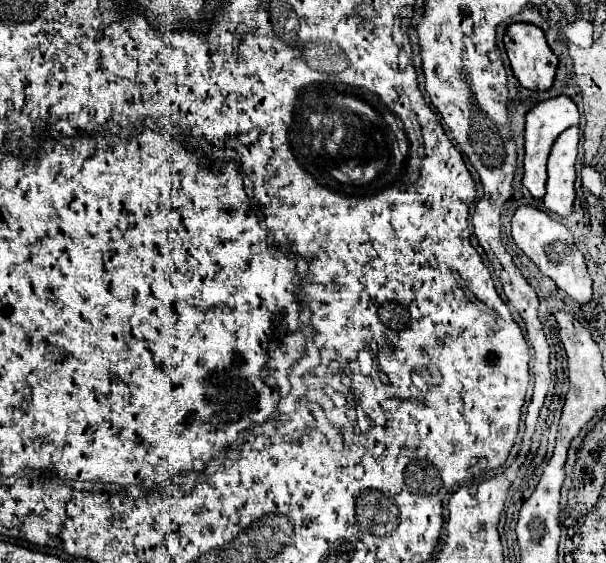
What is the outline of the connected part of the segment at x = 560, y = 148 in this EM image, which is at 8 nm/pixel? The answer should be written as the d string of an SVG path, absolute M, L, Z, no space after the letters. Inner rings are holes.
M578 126L566 130L556 138L548 158L548 182L546 196L542 198L544 208L554 214L570 216L574 206L574 180L576 180L576 156L578 156Z

